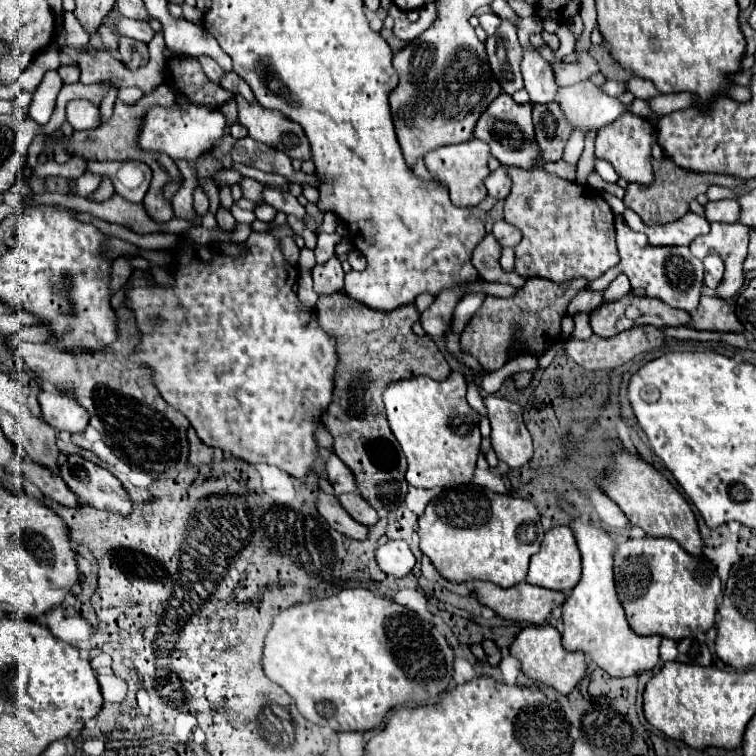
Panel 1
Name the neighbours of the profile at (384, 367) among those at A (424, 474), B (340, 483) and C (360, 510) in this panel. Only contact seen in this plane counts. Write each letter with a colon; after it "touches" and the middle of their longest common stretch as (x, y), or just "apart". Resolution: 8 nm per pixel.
A: touches (390, 427)
B: touches (349, 469)
C: touches (366, 501)

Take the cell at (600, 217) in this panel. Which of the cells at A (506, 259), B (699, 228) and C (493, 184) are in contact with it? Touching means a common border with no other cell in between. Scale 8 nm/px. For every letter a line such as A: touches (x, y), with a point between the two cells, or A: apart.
A: touches (515, 258)
B: touches (608, 203)
C: touches (511, 182)

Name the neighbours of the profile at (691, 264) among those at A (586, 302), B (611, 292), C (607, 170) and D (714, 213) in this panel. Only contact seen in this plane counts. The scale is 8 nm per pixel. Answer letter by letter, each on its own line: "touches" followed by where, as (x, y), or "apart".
A: touches (593, 290)
B: touches (616, 277)
C: apart
D: apart

